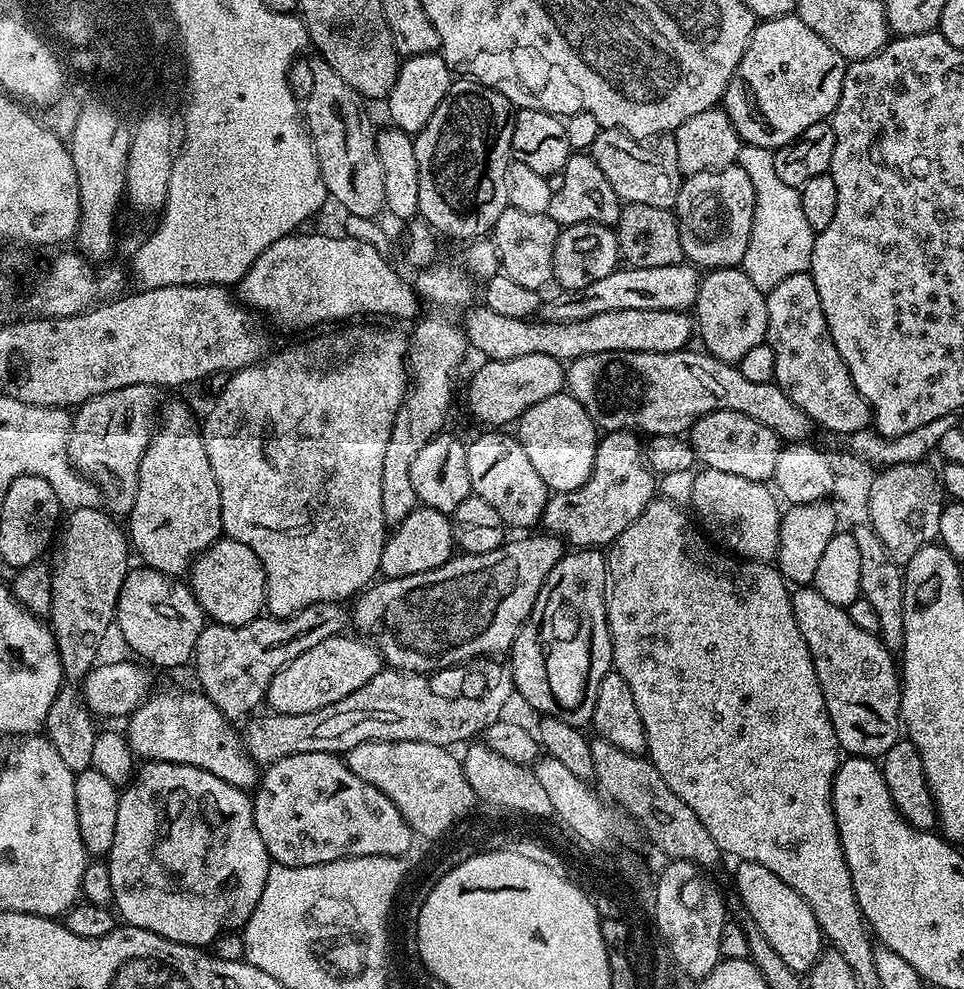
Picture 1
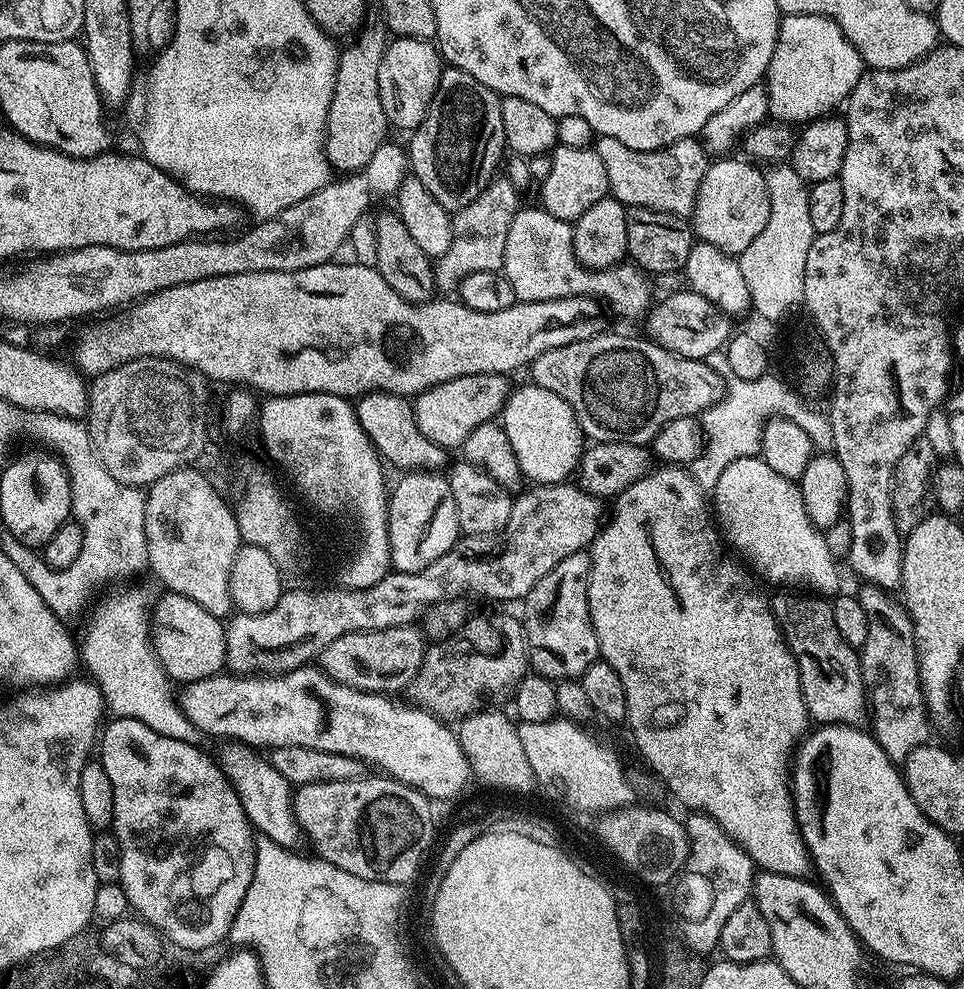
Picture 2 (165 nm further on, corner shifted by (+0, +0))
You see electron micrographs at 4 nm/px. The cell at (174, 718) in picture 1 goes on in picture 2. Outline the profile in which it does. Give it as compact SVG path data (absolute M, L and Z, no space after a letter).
M228 742L224 753L218 756L219 763L224 769L232 788L242 802L244 812L248 815L248 822L261 836L268 836L278 846L295 849L296 839L301 839L302 833L292 814L293 793L286 777L273 766L271 759L264 760L259 751L239 742Z

